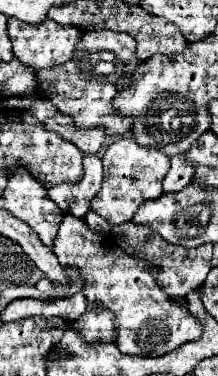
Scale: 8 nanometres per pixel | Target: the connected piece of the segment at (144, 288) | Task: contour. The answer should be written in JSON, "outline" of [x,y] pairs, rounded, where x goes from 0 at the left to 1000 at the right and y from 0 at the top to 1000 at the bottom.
{"outline":[[[298,572],[243,646],[243,673],[289,710],[326,705],[362,715],[399,822],[472,816],[528,838],[528,912],[555,939],[739,949],[830,923],[839,912],[922,896],[922,859],[867,832],[867,822],[803,811],[711,753],[720,721],[674,710],[656,689],[619,689],[573,668],[546,668],[546,657],[518,657],[509,636],[427,620],[381,582]]]}

